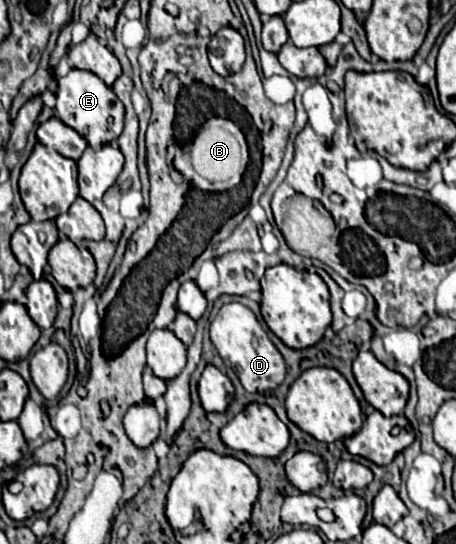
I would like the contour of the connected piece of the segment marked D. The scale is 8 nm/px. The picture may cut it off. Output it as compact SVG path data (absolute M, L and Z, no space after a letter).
M223 304L217 312L215 320L211 322L211 342L219 356L235 370L237 378L241 380L247 392L267 392L277 388L285 380L285 362L275 344L269 340L267 332L257 322L255 314L239 304Z

